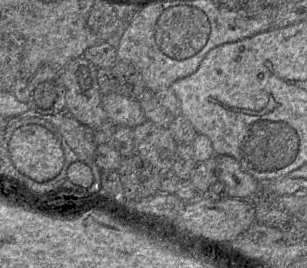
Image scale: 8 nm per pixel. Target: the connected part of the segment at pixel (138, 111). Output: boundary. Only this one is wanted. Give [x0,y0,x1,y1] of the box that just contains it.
[102,93,147,128]

